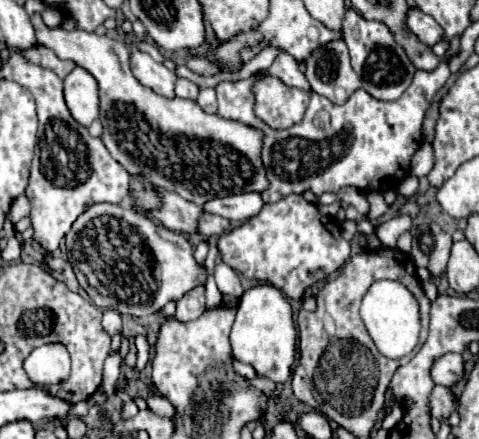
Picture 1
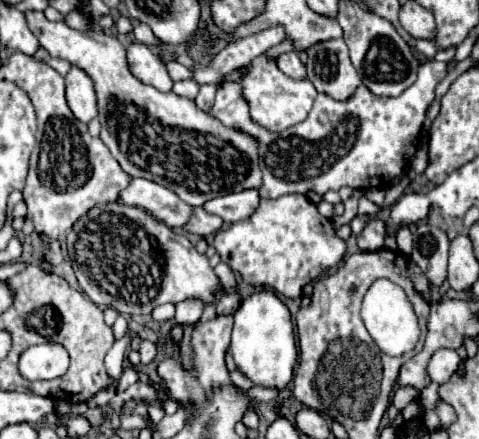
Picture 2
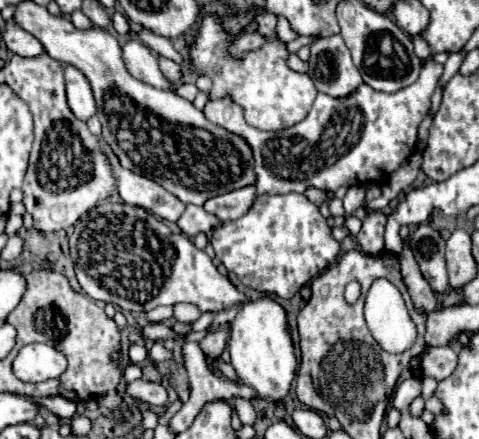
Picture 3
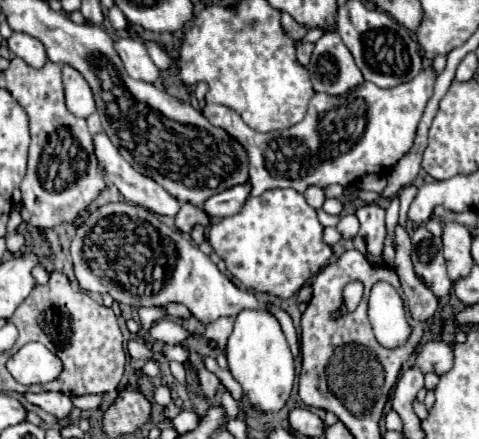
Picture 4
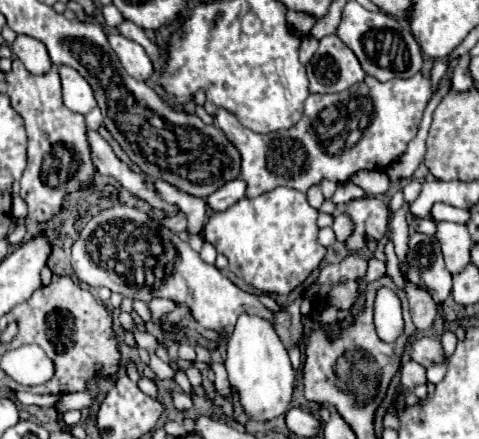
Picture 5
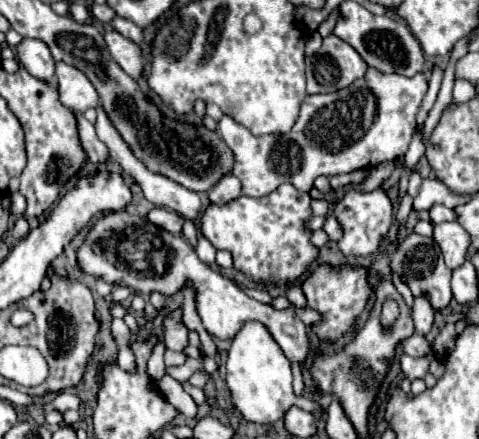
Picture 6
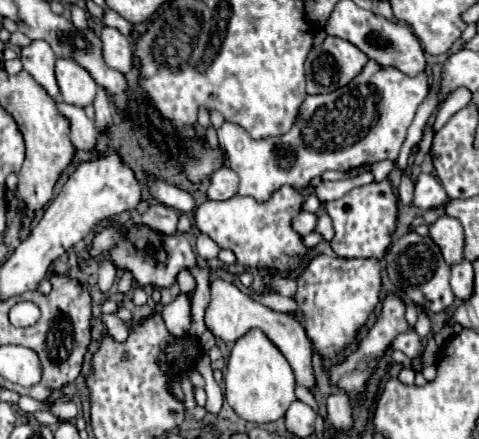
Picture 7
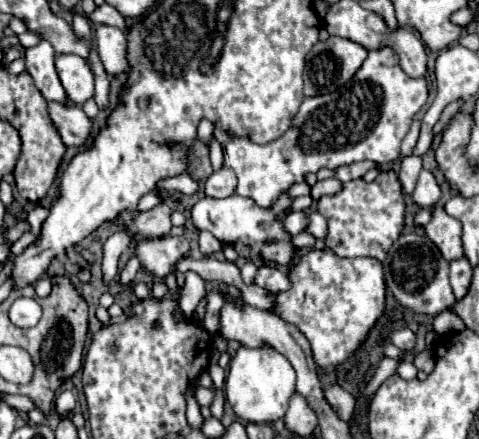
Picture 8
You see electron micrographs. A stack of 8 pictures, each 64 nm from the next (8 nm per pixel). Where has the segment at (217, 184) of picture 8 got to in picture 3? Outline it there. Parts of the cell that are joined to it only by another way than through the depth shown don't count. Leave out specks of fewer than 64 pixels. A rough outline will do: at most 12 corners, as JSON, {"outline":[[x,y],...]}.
{"outline":[[256,188],[210,198],[204,210],[222,222],[242,218],[256,200]]}

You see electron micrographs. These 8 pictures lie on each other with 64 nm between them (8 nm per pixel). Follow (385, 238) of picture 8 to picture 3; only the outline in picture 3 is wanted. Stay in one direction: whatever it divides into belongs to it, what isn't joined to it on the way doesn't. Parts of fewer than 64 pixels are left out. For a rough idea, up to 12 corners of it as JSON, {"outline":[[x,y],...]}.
{"outline":[[366,214],[356,236],[362,252],[384,250],[386,216]]}

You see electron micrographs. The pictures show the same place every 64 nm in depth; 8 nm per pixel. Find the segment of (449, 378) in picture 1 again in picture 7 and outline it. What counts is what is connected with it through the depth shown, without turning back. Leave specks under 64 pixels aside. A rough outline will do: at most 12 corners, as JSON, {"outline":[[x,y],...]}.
{"outline":[[406,332],[392,342],[394,350],[402,350],[414,358],[422,352],[418,334]]}

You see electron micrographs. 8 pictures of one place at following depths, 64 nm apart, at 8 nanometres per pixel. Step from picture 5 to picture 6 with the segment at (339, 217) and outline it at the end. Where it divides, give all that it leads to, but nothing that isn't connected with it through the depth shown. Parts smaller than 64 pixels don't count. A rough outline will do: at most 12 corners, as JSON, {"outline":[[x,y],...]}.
{"outline":[[330,210],[326,214],[324,230],[330,240],[338,242],[342,238],[342,228]]}

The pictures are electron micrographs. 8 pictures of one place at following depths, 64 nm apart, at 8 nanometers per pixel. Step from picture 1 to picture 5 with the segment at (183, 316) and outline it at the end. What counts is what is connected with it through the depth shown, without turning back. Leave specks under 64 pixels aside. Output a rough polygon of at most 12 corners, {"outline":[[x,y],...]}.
{"outline":[[154,298],[150,306],[154,318],[176,308],[172,300]]}

